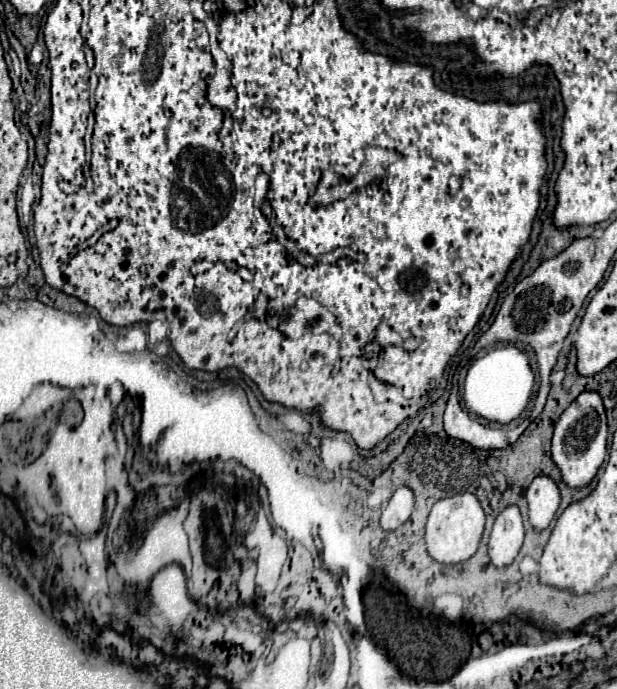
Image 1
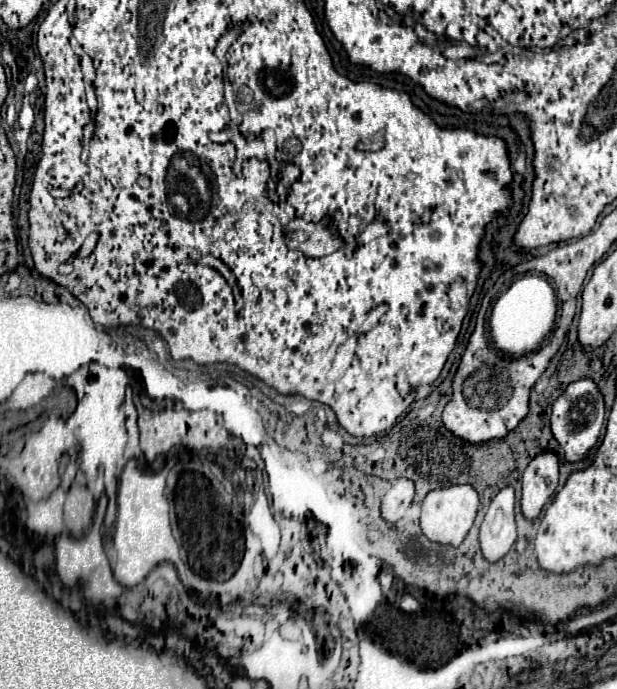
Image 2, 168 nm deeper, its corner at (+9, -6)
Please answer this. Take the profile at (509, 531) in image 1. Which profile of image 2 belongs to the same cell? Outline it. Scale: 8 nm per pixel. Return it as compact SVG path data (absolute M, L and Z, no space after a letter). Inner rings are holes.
M503 487L491 501L481 523L481 551L489 563L501 561L517 539L515 531L515 495L511 487Z

